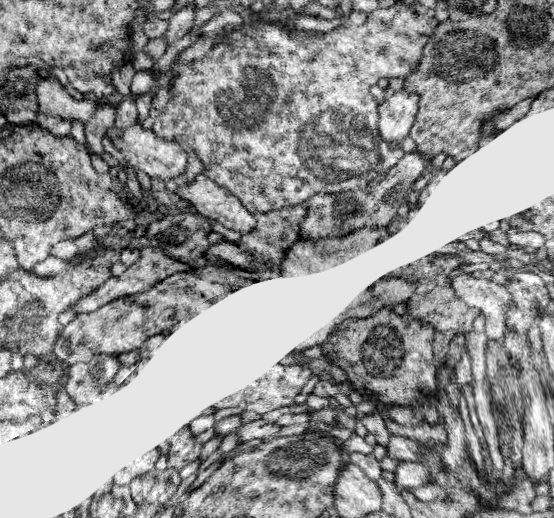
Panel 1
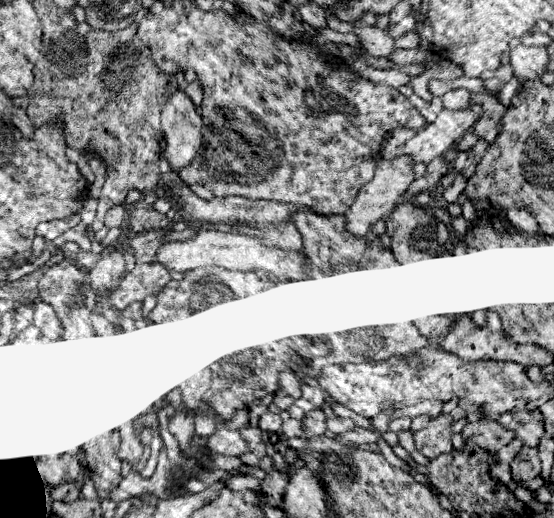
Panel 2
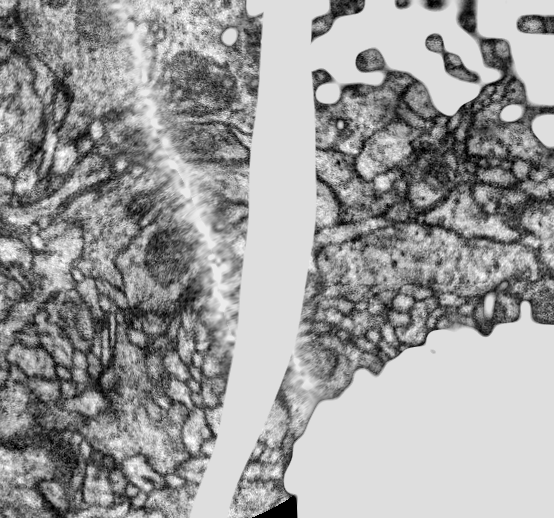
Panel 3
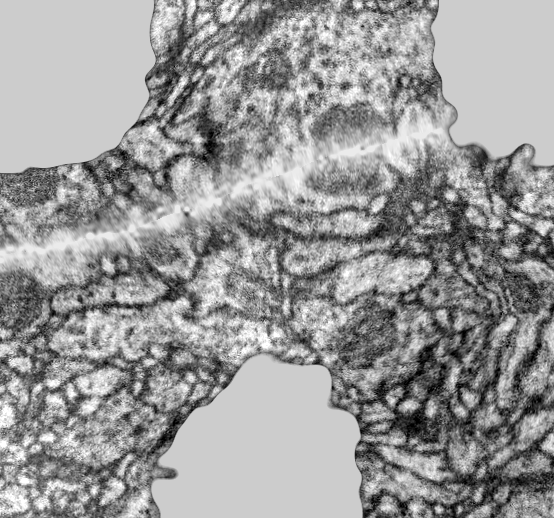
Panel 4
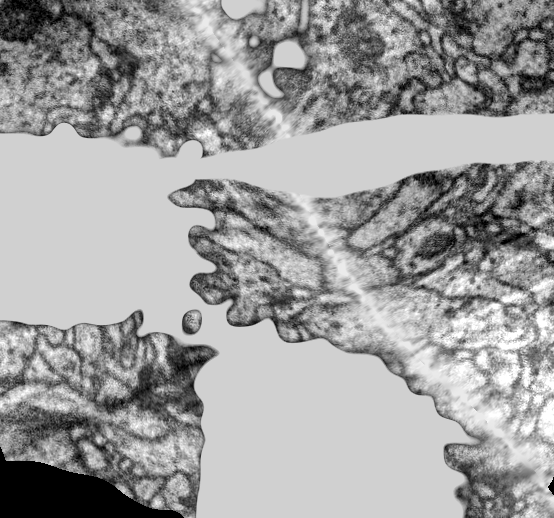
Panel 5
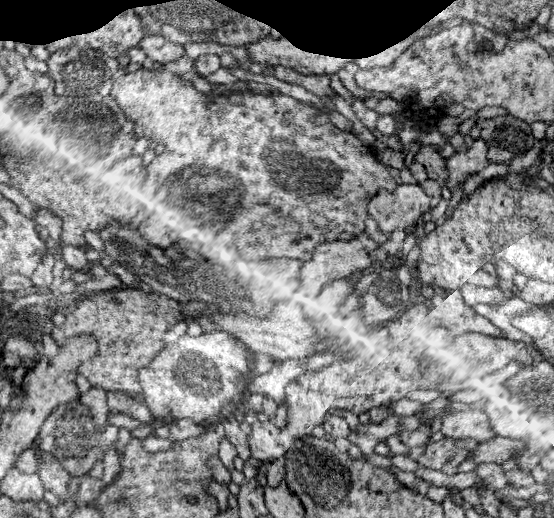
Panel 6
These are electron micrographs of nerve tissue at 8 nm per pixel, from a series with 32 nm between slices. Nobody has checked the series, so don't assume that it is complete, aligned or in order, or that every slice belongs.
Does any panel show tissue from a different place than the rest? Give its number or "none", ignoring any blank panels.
none

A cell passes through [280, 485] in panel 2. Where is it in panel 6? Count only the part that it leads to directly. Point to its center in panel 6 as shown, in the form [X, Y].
[253, 503]

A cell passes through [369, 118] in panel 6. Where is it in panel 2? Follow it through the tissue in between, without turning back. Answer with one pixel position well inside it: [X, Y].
[375, 42]

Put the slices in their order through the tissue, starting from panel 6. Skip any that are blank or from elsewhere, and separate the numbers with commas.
6, 3, 1, 5, 2, 4

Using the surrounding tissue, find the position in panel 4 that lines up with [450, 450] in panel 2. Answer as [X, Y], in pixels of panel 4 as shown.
[142, 401]

